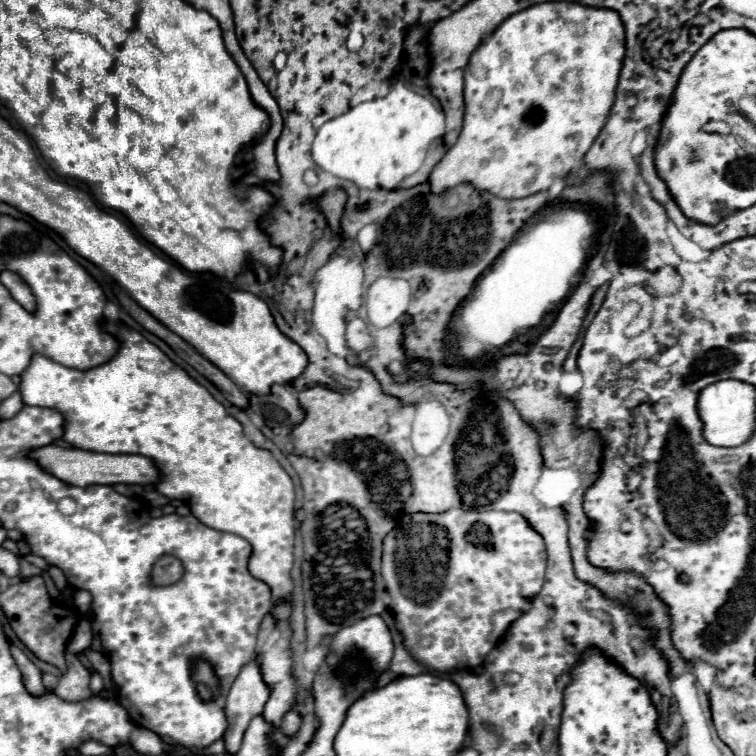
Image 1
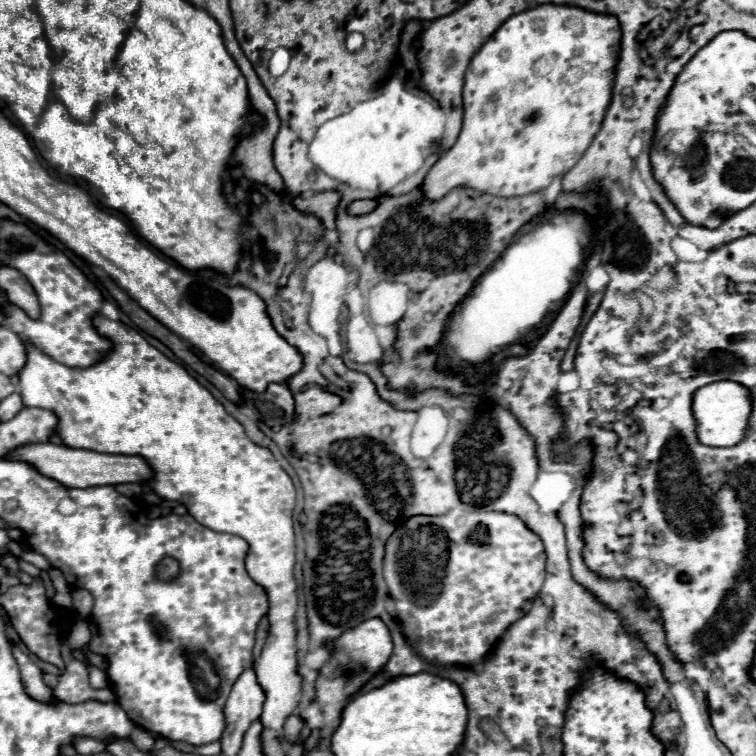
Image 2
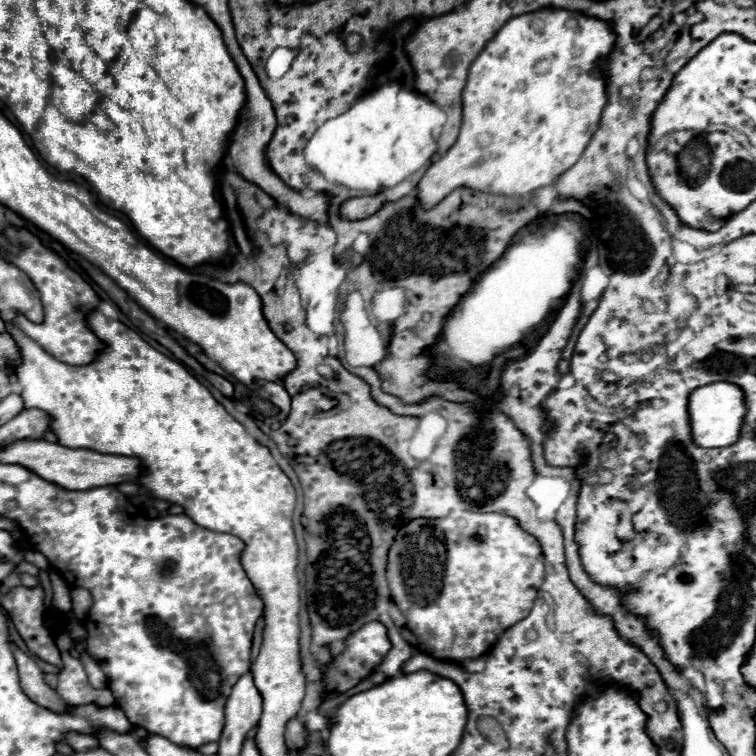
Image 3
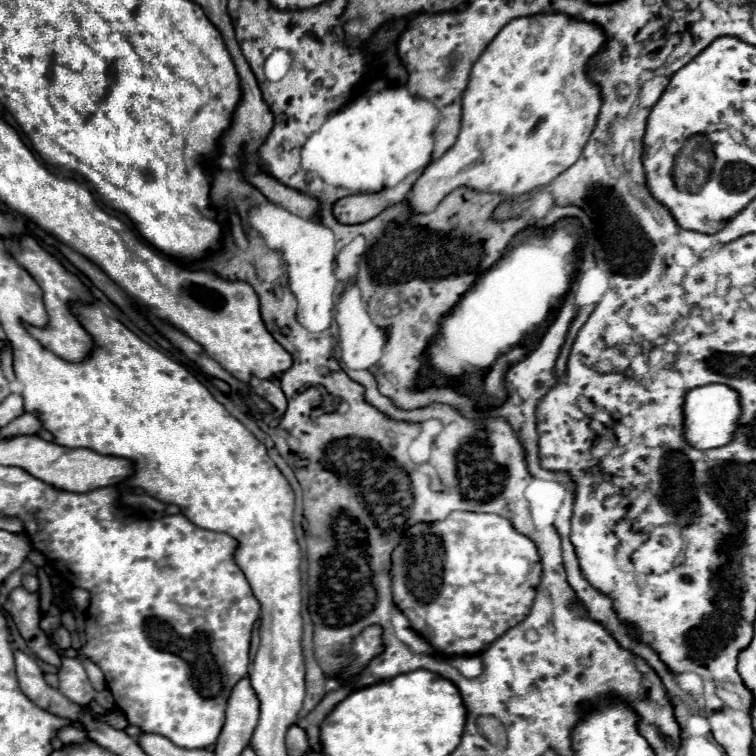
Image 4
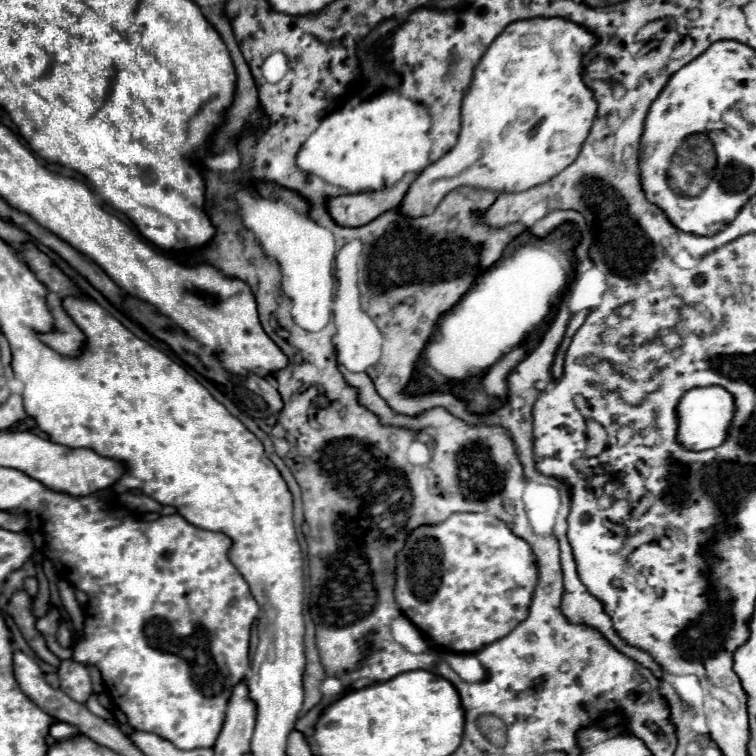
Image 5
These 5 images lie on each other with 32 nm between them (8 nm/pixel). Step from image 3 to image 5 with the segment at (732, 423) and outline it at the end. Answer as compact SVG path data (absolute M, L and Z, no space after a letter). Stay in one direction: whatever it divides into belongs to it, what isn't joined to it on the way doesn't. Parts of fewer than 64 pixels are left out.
M708 386L708 388L688 390L676 406L676 416L678 416L676 442L686 450L694 450L694 452L720 446L728 432L732 412L734 412L734 400L732 396L728 396L728 392L724 392L724 388Z

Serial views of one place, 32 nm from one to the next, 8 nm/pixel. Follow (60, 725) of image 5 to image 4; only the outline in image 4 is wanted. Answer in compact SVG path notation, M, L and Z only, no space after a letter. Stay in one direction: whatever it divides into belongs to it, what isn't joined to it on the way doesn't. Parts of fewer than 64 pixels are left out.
M62 726L56 730L56 738L62 740L64 744L78 744L80 740L88 740L88 736L80 730L80 728L74 728L74 726Z

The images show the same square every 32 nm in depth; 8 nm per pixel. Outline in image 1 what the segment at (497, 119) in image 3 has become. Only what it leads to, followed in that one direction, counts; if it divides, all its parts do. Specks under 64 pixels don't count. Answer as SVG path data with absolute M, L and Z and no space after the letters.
M544 2L544 4L536 4L532 8L526 8L524 12L512 14L508 20L504 20L504 24L500 24L500 28L496 28L496 32L492 32L492 36L488 36L480 44L480 48L476 48L476 52L472 54L472 58L468 62L468 68L464 72L464 104L466 104L464 128L460 132L458 142L432 168L432 172L428 176L430 192L438 196L458 184L472 184L474 188L486 190L500 198L524 198L524 196L548 190L550 184L554 182L554 178L564 178L578 164L578 160L588 152L594 138L602 130L606 116L614 102L614 90L618 84L618 72L620 72L622 58L624 58L624 26L622 26L618 12L604 10L604 8L600 8L600 10L588 8L588 6L572 4L572 2Z

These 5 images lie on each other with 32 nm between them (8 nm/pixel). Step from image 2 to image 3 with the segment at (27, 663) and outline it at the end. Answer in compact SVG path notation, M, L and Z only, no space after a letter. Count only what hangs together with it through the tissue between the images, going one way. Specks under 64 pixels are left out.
M16 650L14 658L16 658L16 664L18 664L18 676L20 676L20 686L22 686L24 694L32 702L36 702L36 704L40 704L40 706L44 706L44 708L48 708L52 712L68 712L70 704L64 702L58 696L58 692L52 690L44 682L44 674L38 668L38 664L34 662L34 658L30 658L22 650Z

